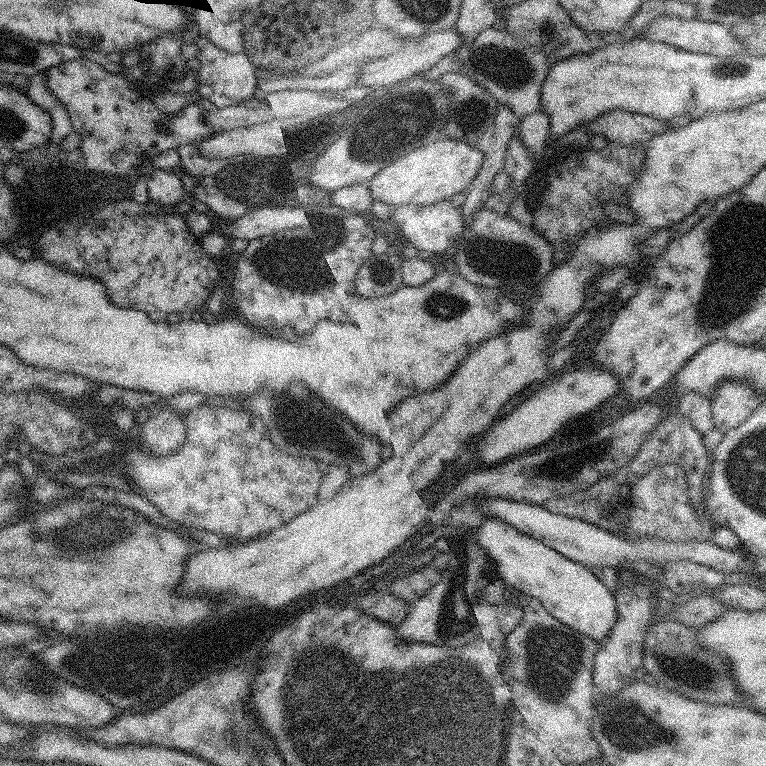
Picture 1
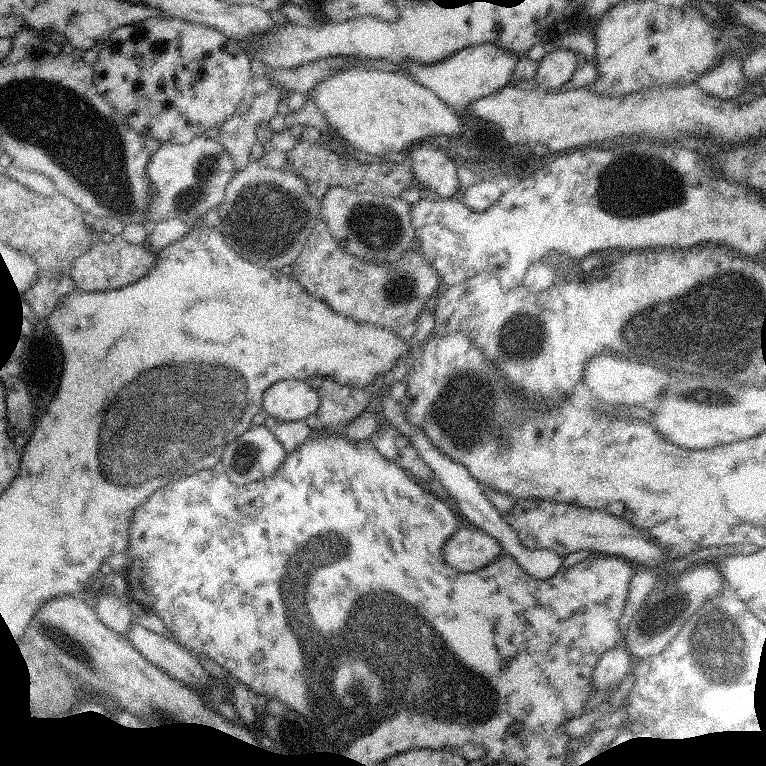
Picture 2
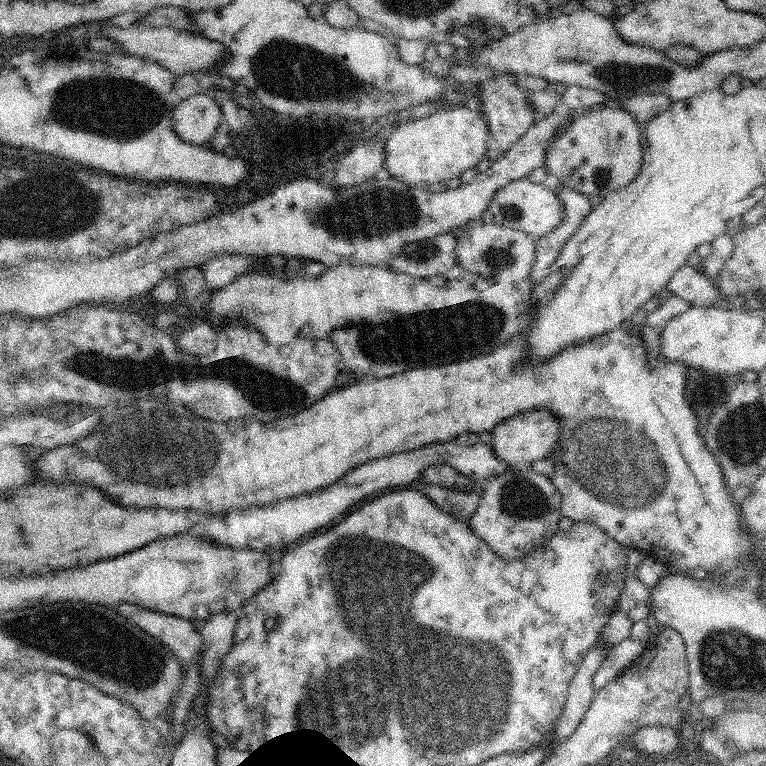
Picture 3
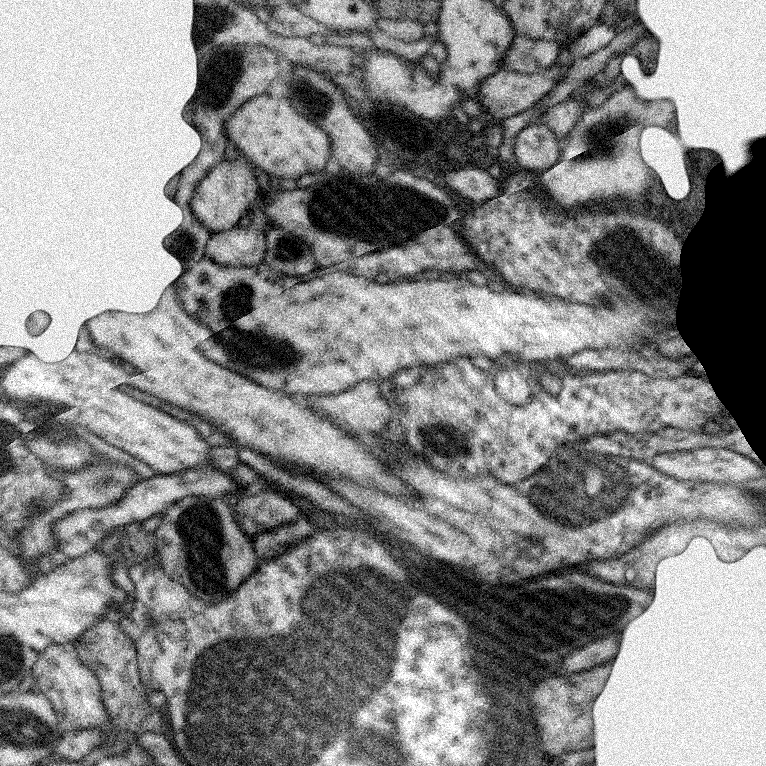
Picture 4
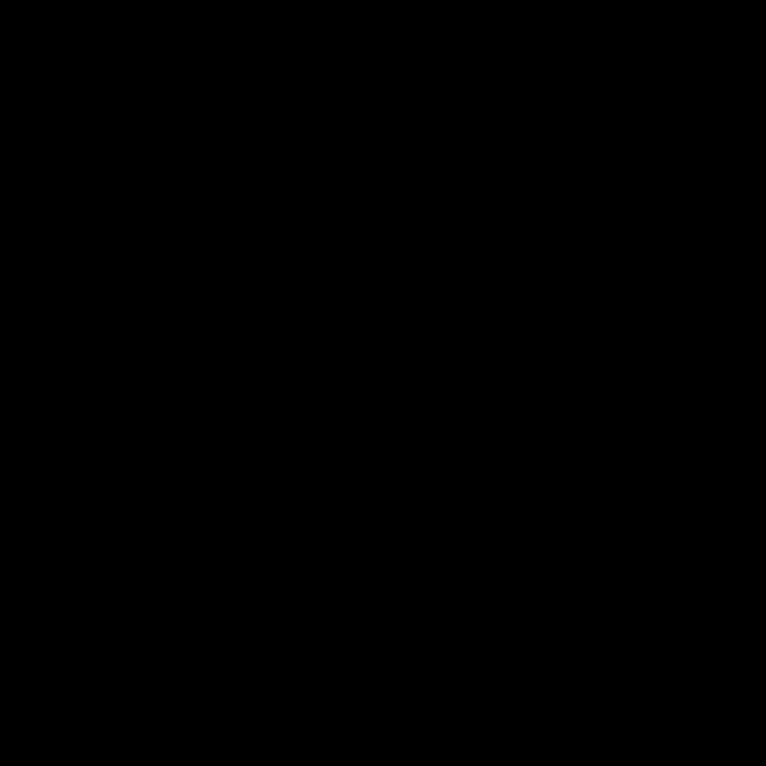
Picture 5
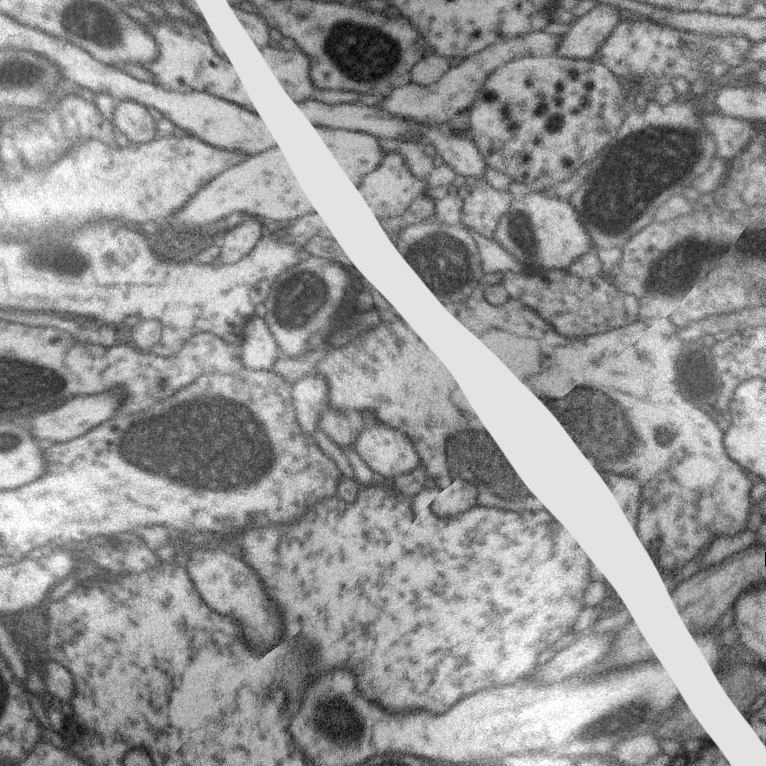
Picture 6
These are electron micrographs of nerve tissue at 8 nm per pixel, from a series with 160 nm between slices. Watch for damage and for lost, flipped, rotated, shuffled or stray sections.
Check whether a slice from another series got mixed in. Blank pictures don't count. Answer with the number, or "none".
none

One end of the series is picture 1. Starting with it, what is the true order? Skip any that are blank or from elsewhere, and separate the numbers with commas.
1, 4, 3, 2, 6

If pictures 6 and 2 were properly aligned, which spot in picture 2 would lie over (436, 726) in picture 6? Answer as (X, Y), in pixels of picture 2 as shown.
(244, 680)

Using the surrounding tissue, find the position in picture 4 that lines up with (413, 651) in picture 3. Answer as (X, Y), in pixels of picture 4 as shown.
(296, 678)

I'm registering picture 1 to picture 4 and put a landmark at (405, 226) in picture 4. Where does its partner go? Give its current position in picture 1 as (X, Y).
(276, 271)

